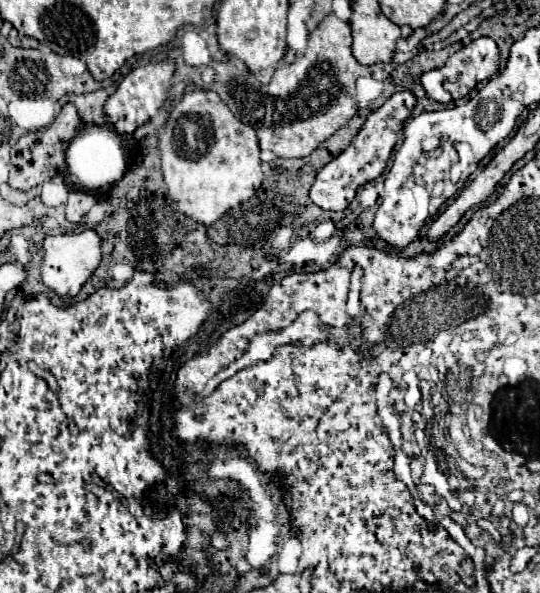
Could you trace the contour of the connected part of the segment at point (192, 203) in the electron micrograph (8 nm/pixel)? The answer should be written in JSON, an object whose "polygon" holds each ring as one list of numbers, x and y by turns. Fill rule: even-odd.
{"polygon":[[195,89,183,95,183,99,169,113,167,127,159,137,159,149,161,149,161,167,163,167,169,195,177,201,179,211,183,211,185,215,189,215,191,219,203,225,215,223,227,209,237,207,239,203,251,199,263,183,259,141,255,129,251,129,251,125,241,123,227,109,227,105,219,99,215,91]]}

